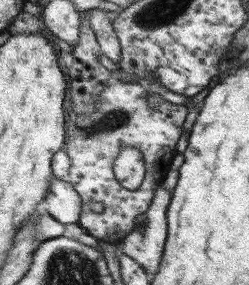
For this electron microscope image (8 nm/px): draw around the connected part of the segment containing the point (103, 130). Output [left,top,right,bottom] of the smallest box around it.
[64,83,187,240]

